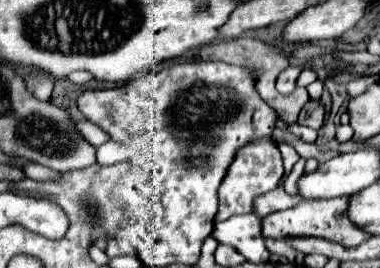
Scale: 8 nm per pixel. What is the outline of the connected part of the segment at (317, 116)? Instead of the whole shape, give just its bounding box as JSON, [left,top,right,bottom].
[297,100,327,130]

